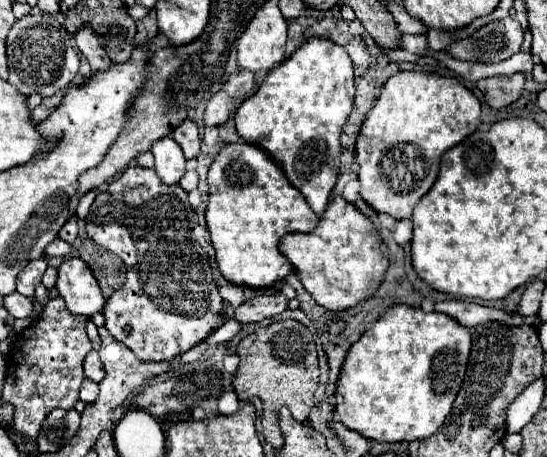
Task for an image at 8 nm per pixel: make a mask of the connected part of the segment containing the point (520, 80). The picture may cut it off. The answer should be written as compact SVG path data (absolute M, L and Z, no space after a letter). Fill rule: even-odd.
M512 75L512 77L496 77L492 79L492 85L488 83L488 79L480 79L476 87L484 93L492 109L502 109L522 95L524 81L526 81L524 75Z

